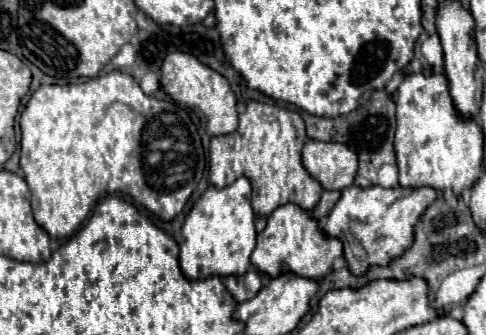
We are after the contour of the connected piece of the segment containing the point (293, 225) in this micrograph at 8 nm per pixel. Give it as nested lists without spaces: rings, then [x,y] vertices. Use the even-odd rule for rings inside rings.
[[[285,204],[267,218],[267,228],[257,236],[257,246],[251,254],[251,266],[267,278],[277,278],[281,274],[293,272],[307,280],[319,280],[331,272],[333,262],[341,254],[341,240],[327,238],[311,214],[303,212],[297,204]]]

